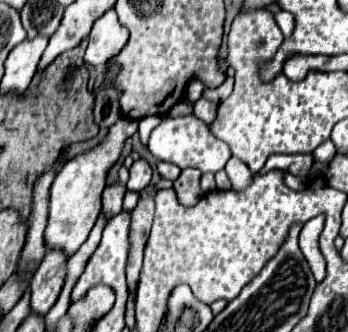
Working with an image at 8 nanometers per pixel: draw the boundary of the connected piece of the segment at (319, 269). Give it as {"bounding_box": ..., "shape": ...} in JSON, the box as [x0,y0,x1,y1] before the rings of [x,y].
{"bounding_box":[300,214,326,284],"shape":[[[318,214],[314,216],[312,220],[308,220],[300,232],[300,250],[302,254],[306,256],[312,272],[314,272],[314,278],[316,282],[320,284],[322,278],[324,278],[324,268],[326,268],[326,262],[324,258],[320,256],[320,250],[318,250],[318,238],[320,238],[320,232],[324,228],[324,214]]]}

